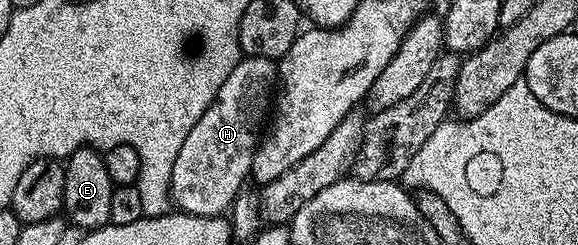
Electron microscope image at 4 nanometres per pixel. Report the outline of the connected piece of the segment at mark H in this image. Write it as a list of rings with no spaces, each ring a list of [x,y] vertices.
[[[245,56],[227,74],[219,94],[207,106],[203,118],[191,126],[191,134],[183,138],[183,146],[175,154],[169,195],[180,211],[195,216],[220,216],[230,211],[233,199],[242,195],[245,179],[250,179],[253,155],[262,139],[278,84],[278,65],[258,56]]]

